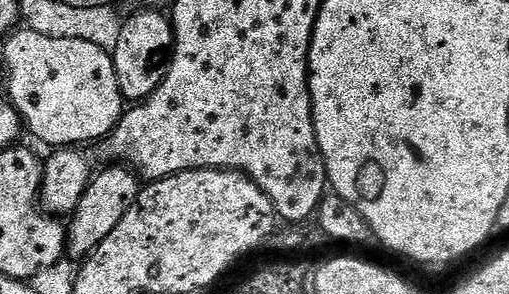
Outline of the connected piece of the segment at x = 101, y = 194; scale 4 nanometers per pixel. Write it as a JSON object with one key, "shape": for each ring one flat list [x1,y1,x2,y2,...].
{"shape":[[114,163,103,173,95,172,90,179,90,186,84,191,80,203,74,208,68,221,68,253,72,258,85,259,94,252,112,231,116,231,116,223,124,219,128,207,138,198,140,192,140,178,135,170,122,163]]}

